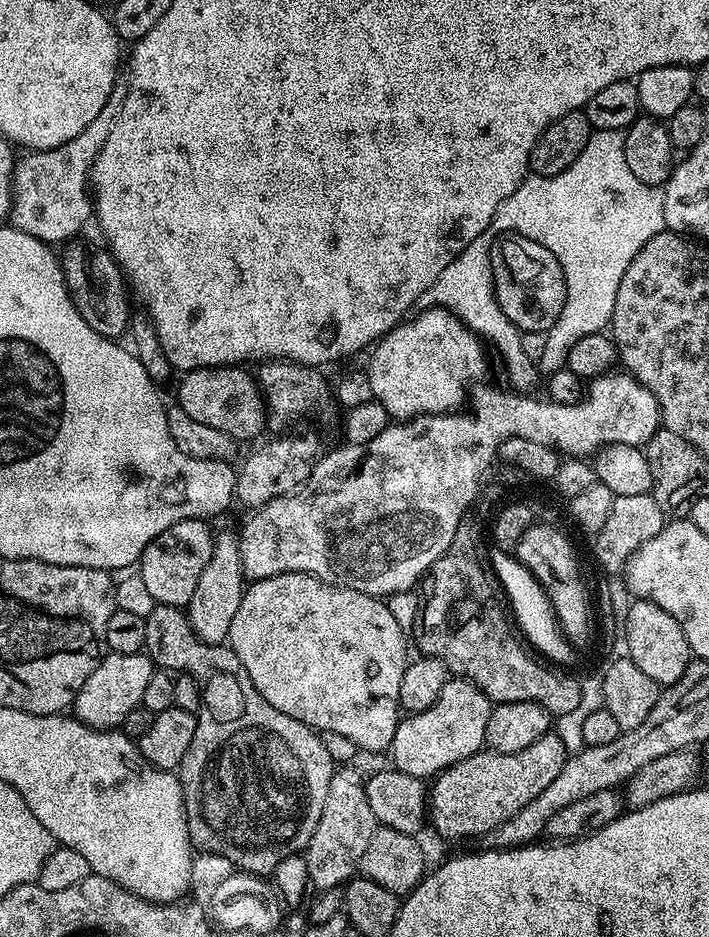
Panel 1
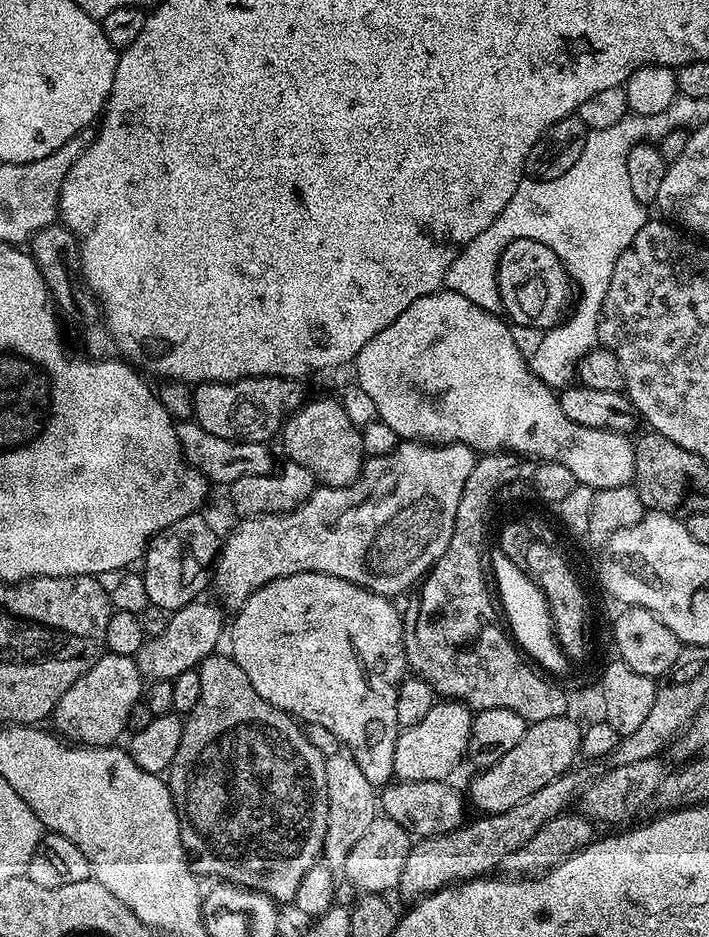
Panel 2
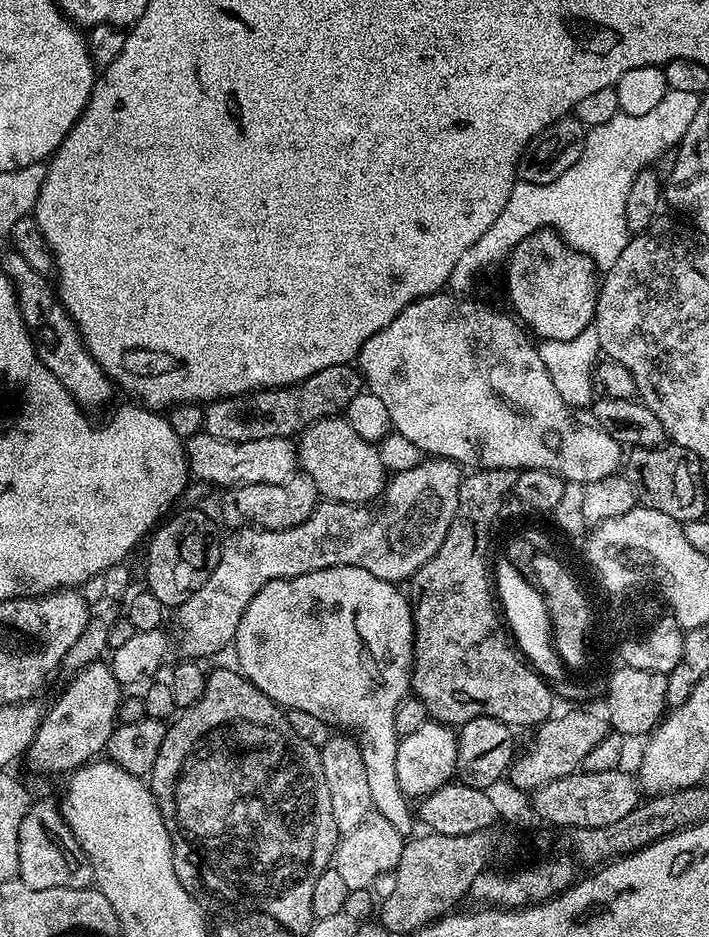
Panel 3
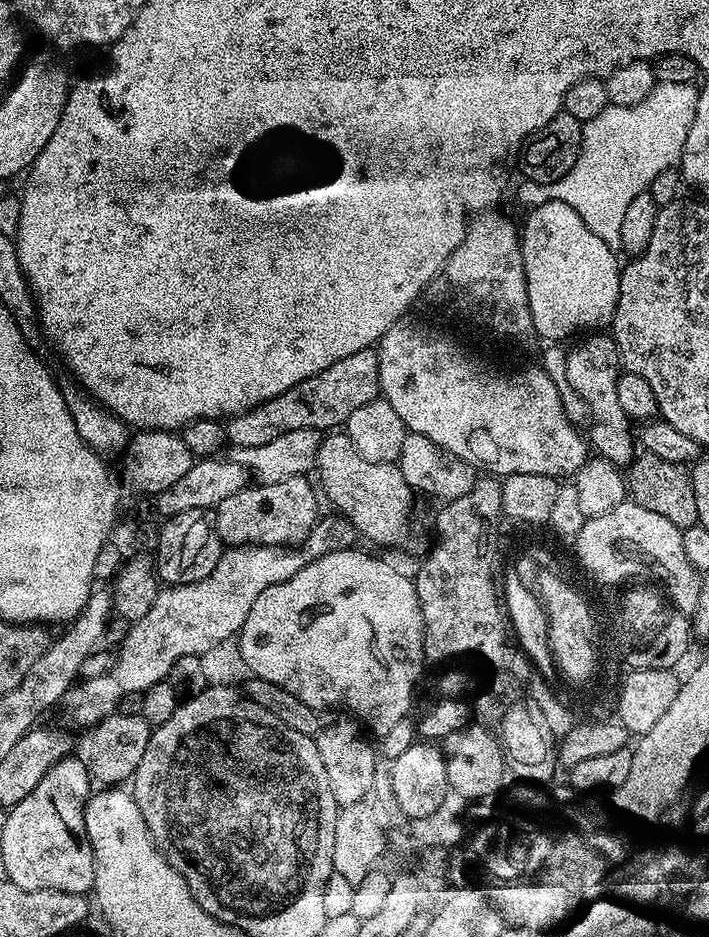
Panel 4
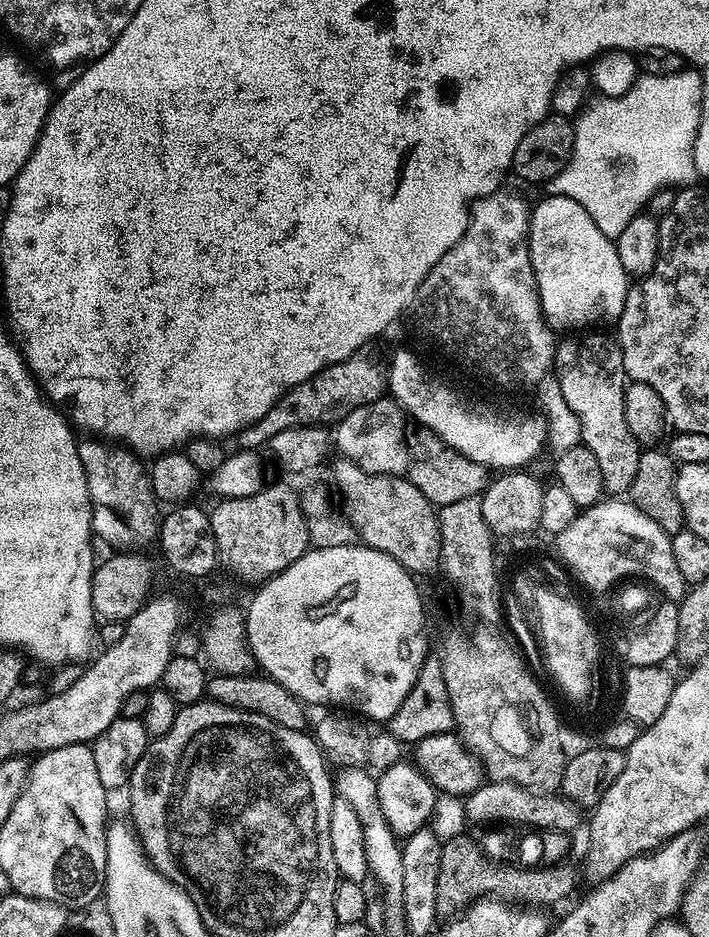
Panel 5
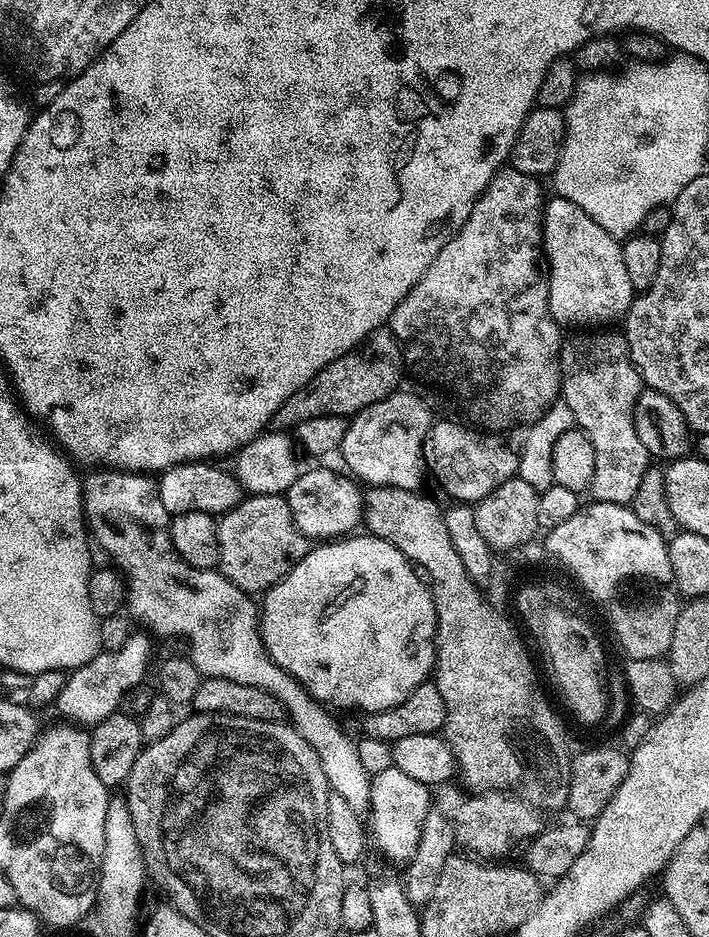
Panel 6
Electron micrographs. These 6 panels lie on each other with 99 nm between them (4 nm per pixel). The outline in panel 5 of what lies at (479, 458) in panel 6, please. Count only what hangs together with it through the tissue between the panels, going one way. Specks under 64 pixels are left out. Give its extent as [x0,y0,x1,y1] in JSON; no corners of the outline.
[406,427,490,506]

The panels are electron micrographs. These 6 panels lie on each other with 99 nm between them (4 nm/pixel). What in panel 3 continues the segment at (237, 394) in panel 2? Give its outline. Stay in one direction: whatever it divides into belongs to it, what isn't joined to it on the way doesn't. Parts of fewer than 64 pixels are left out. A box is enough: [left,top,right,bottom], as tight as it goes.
[202,364,362,442]

